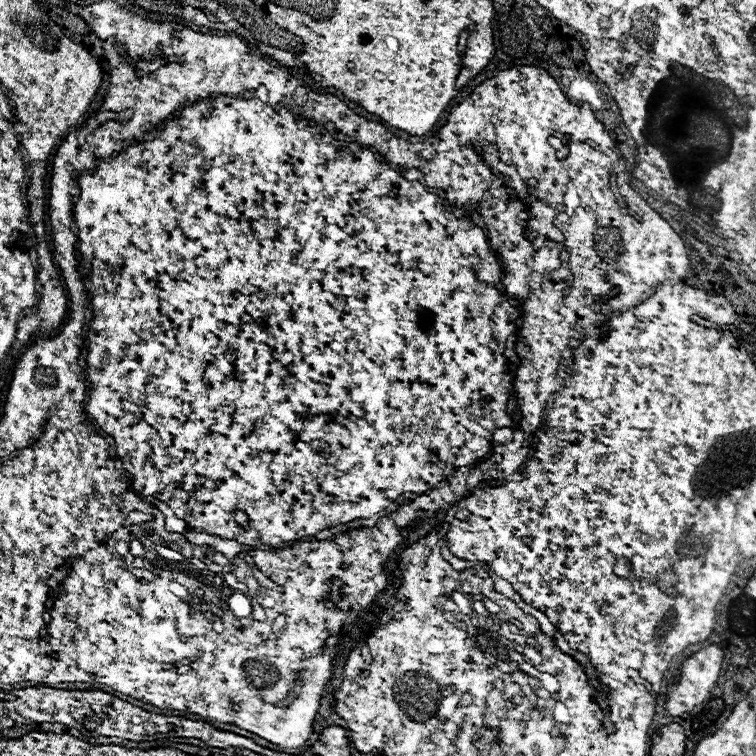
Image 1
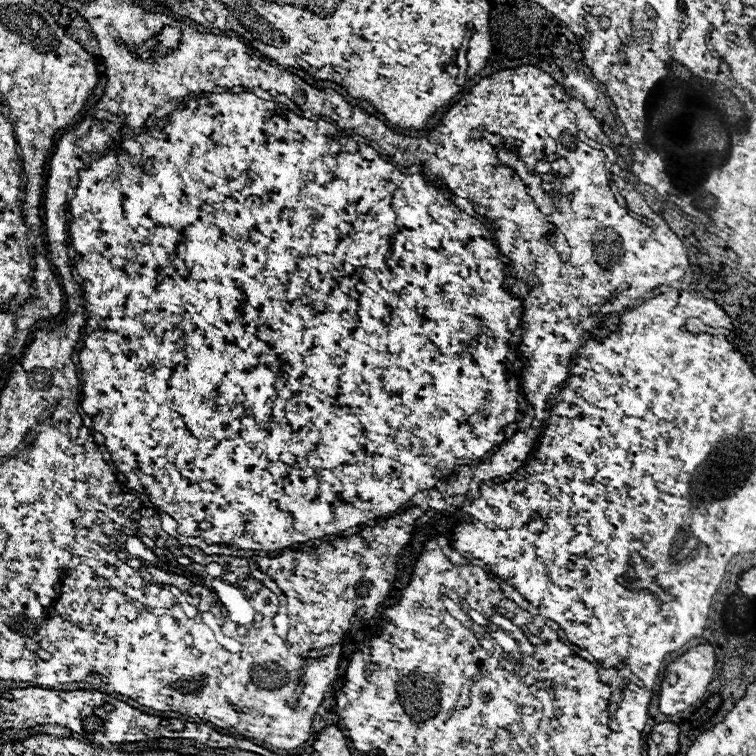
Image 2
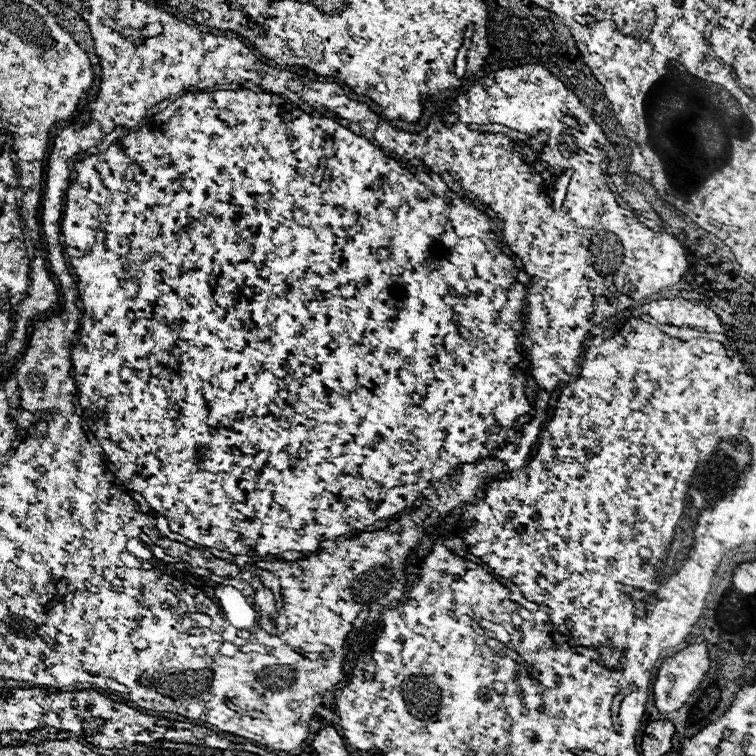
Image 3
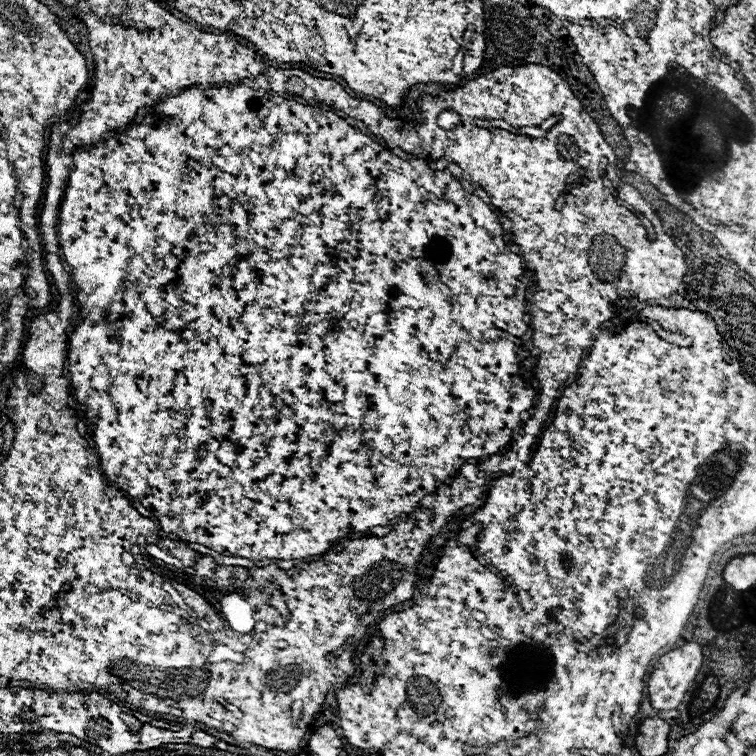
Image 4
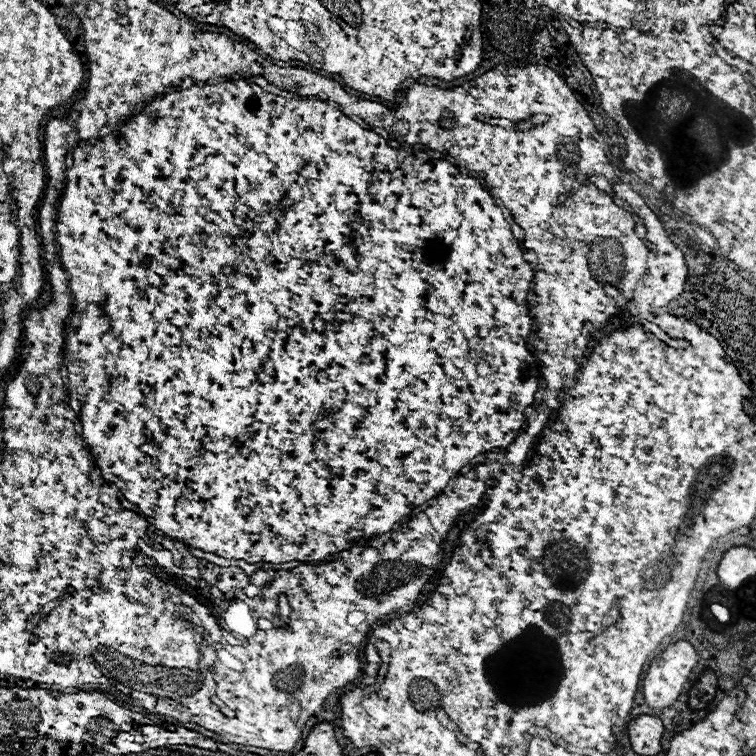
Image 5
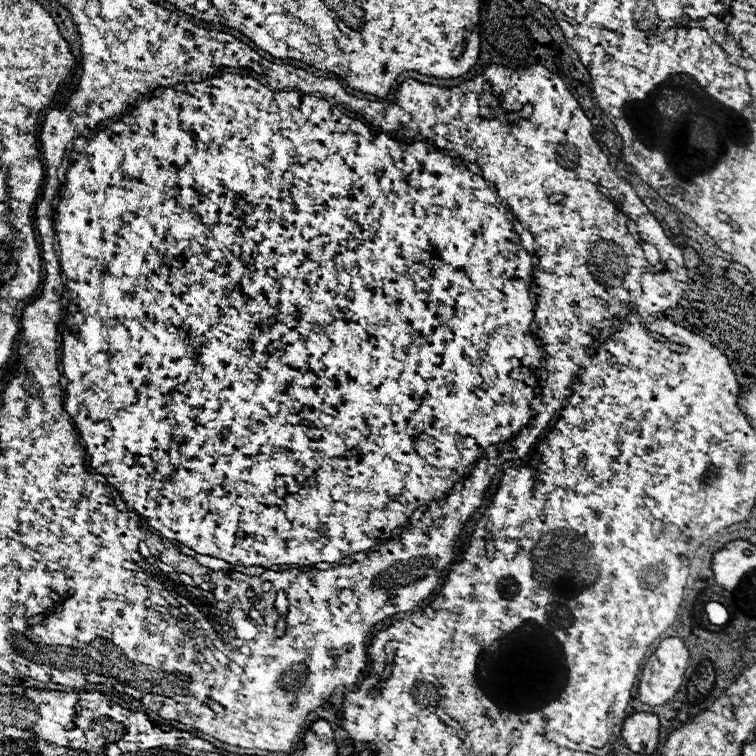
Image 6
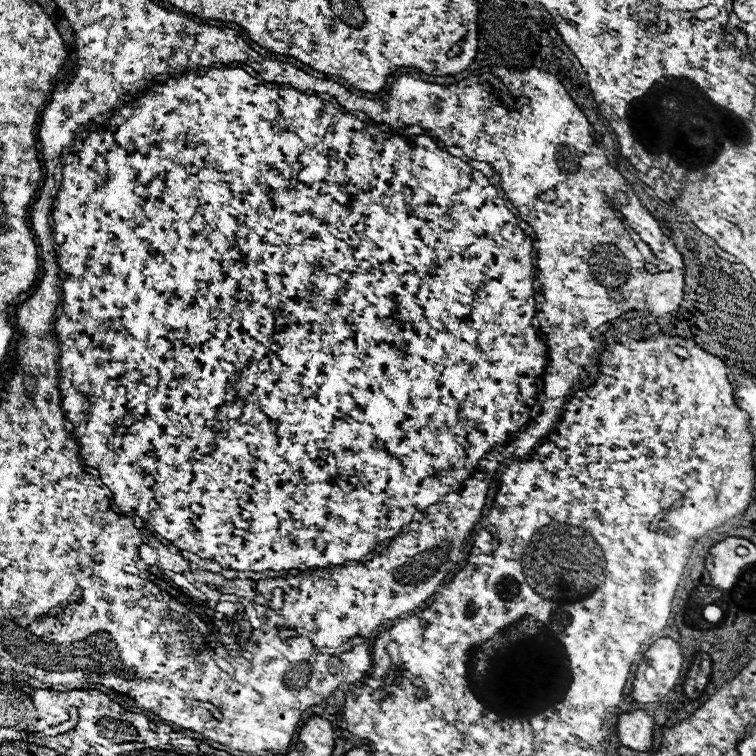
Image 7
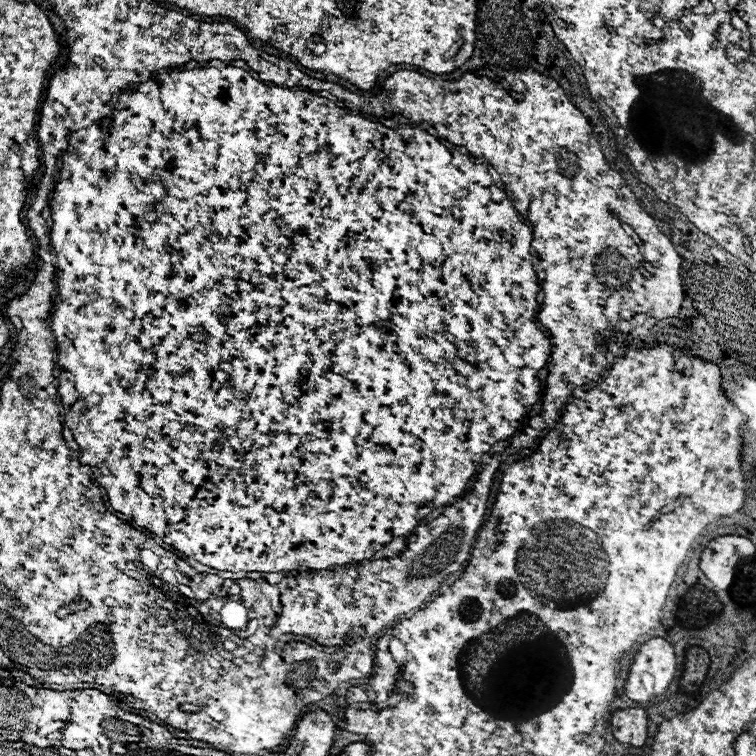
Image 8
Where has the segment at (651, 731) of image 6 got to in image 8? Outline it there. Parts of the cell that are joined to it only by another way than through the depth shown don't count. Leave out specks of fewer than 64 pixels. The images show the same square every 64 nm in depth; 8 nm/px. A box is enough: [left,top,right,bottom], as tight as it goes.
[610,708,648,746]

